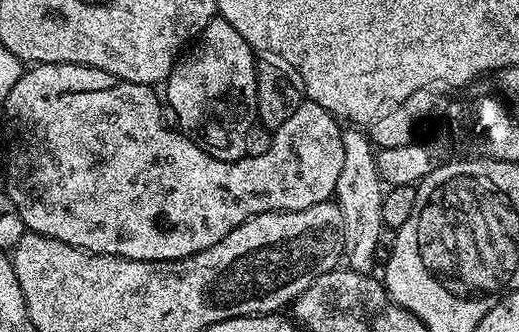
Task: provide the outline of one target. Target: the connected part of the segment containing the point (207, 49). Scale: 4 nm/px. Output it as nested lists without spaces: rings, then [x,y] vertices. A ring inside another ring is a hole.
[[[217,16],[210,20],[210,24],[206,24],[191,49],[168,73],[166,106],[171,117],[172,114],[176,117],[175,125],[191,142],[198,144],[198,148],[218,160],[237,162],[249,153],[247,138],[258,122],[257,61],[257,55],[250,44],[238,36],[238,31],[225,18]]]

